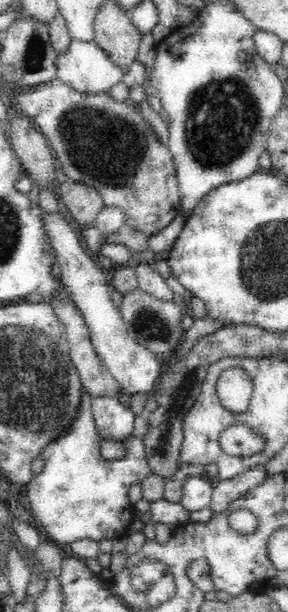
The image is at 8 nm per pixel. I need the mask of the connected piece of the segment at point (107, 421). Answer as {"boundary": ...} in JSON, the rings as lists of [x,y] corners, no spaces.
{"boundary":[[[111,396],[92,399],[94,427],[101,439],[124,443],[132,435],[135,413]]]}

